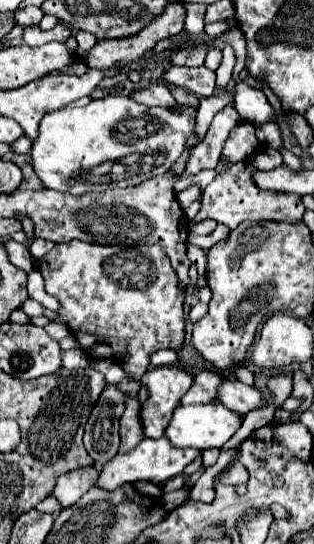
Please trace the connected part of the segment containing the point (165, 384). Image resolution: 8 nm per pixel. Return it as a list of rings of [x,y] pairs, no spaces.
[[[157,366],[141,376],[141,384],[149,392],[147,400],[141,404],[141,424],[147,438],[163,436],[171,410],[175,410],[191,382],[193,374],[181,366]]]

